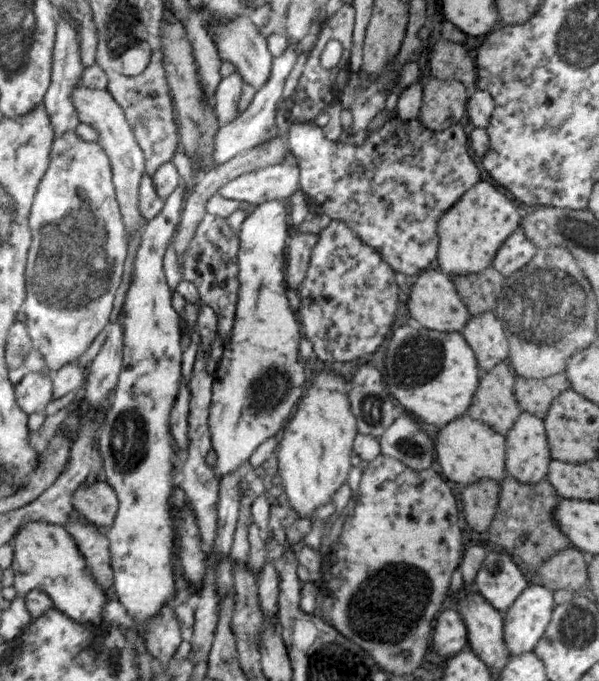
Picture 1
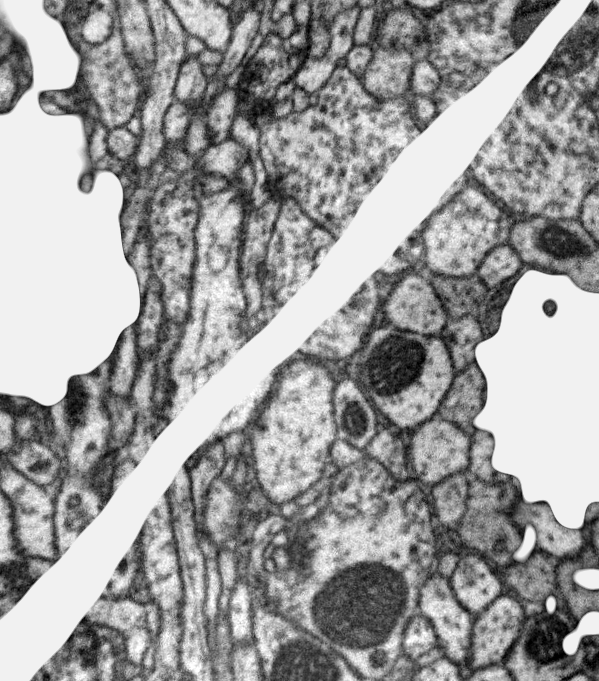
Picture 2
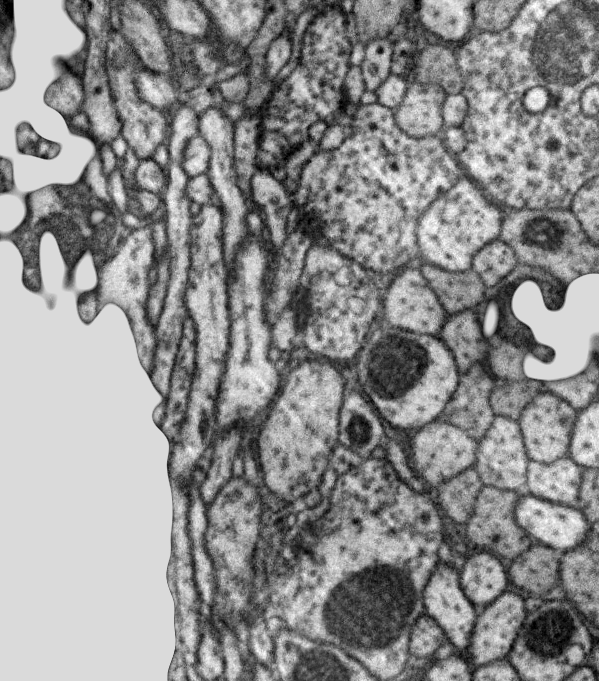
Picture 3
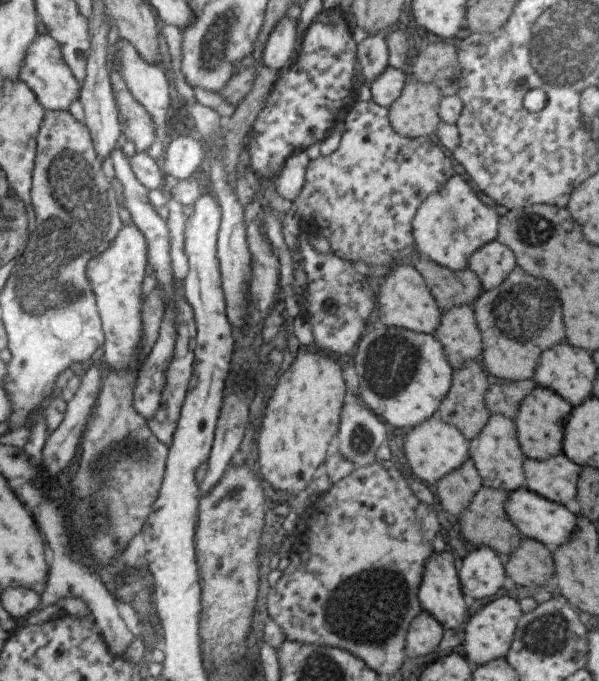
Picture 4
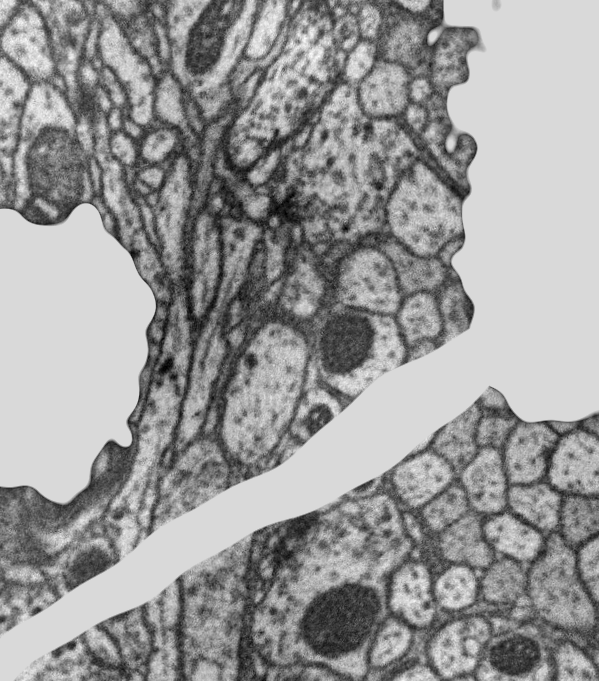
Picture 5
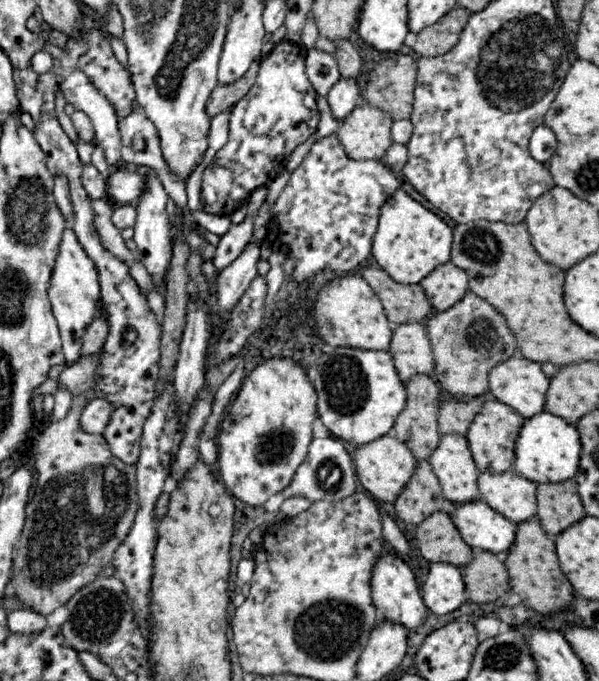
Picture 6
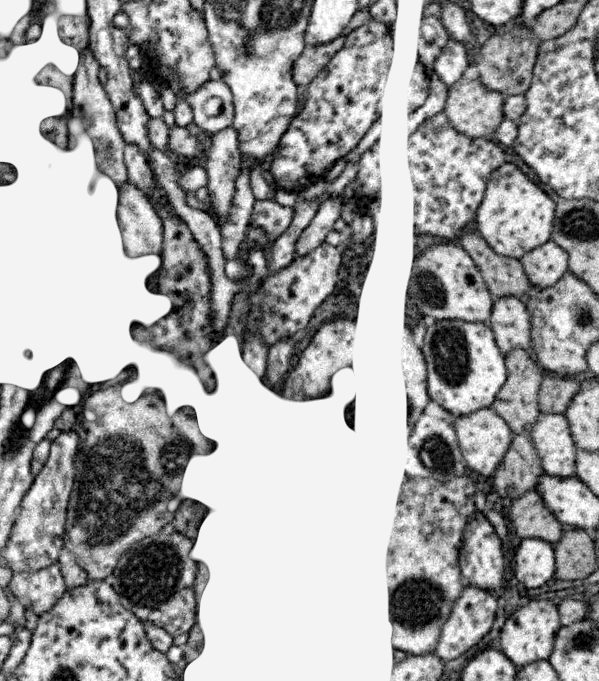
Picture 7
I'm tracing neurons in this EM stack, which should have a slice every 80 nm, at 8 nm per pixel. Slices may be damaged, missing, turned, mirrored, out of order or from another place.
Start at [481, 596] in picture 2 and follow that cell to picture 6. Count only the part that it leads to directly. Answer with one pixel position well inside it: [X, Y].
[443, 591]

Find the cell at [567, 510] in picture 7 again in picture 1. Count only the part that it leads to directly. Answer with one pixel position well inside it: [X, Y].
[592, 529]

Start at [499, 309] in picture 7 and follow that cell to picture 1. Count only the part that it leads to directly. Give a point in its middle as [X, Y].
[484, 333]

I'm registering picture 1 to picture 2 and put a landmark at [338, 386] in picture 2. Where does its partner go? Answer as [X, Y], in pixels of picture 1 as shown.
[357, 385]

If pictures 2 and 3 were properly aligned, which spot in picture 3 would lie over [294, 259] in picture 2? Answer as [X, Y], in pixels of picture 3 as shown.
[327, 289]

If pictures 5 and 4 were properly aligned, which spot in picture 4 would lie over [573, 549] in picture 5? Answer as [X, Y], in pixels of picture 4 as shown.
[591, 522]

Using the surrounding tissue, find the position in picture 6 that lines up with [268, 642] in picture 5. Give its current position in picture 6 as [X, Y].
[251, 647]

